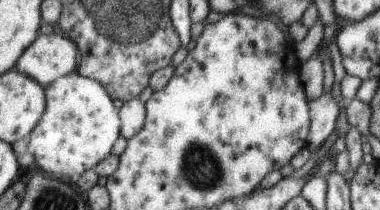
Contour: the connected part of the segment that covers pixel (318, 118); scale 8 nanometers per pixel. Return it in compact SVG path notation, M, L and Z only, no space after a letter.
M339 92L324 93L316 100L310 100L310 130L307 146L311 151L318 151L320 146L336 128L336 120L341 112L340 104L334 99Z

